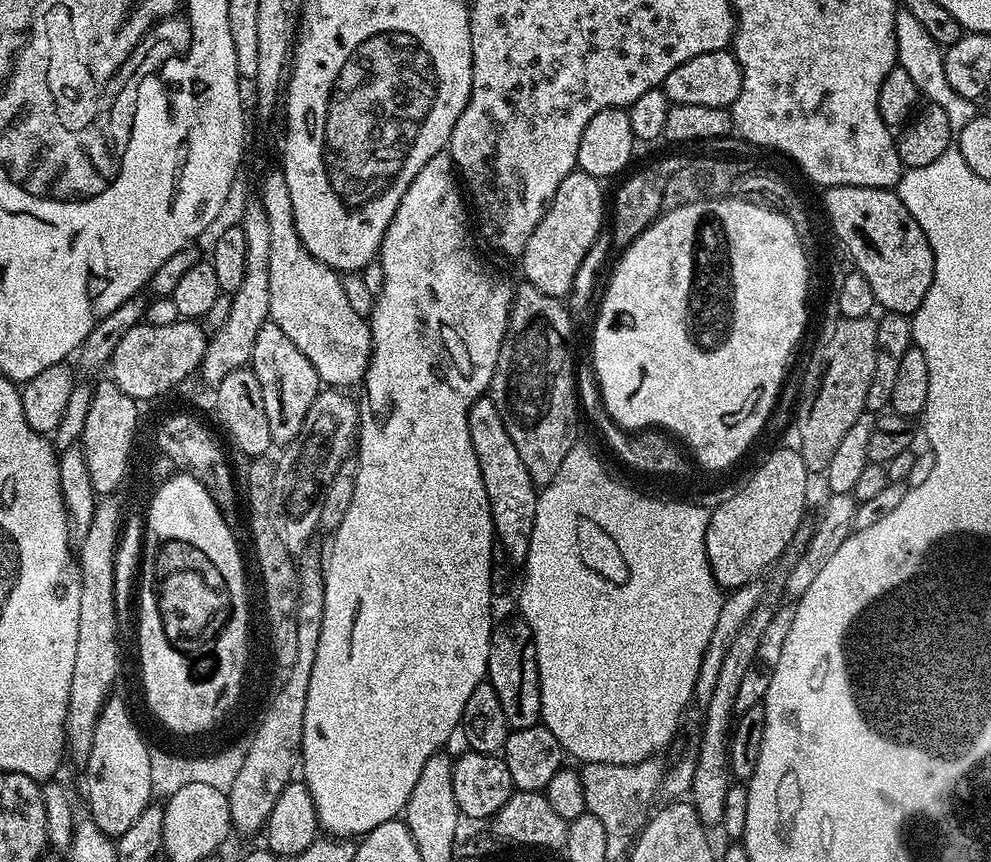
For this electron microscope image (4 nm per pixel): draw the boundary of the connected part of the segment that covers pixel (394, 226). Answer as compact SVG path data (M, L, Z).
M447 151L439 152L434 154L434 158L430 158L430 162L426 162L426 166L422 166L422 170L418 170L414 182L410 182L406 194L402 194L402 202L380 243L378 265L380 264L380 272L384 275L384 285L380 292L378 290L370 317L372 357L368 359L368 369L362 381L364 400L360 404L358 433L360 469L350 510L346 510L342 526L338 526L331 537L332 553L323 569L322 638L318 638L318 654L314 658L314 670L310 674L310 690L302 726L302 780L314 798L319 827L323 831L325 828L328 831L325 833L336 838L363 837L382 826L382 822L395 820L403 813L414 790L414 782L418 782L418 774L422 774L422 766L426 766L428 759L445 747L444 743L451 738L452 731L461 727L460 719L466 710L470 693L474 691L474 686L485 683L488 675L494 627L492 544L494 548L497 539L490 514L490 498L486 498L486 482L482 482L478 454L474 454L474 446L470 442L468 407L491 389L494 370L498 366L498 354L502 350L508 329L514 288L502 277L484 272L484 264L480 261L479 254L472 249L472 240L468 237L468 216L470 220L470 212L458 183L456 165Z

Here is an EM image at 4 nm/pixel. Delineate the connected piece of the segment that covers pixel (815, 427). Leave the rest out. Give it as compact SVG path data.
M872 316L836 318L832 329L817 342L808 373L803 373L802 391L794 409L794 431L800 439L798 451L809 473L823 473L828 469L846 430L866 410L866 394L870 394L877 350L878 330Z

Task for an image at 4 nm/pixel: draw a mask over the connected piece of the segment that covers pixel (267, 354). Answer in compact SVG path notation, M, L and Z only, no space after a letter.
M265 322L262 330L258 330L258 338L254 338L254 354L250 365L252 373L258 378L258 386L262 386L262 406L266 406L266 418L270 422L270 434L272 443L276 446L287 446L294 438L298 438L298 430L302 430L302 422L306 422L306 414L314 402L314 398L322 390L320 376L310 366L310 358L278 330L278 326L271 322Z

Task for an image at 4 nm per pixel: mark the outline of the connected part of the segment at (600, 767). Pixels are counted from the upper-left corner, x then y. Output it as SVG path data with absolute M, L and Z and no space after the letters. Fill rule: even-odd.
M653 758L637 764L590 762L579 769L587 811L606 826L606 834L613 841L624 840L628 835L631 837L641 823L640 815L644 808L653 807L651 804L664 784L664 768L658 761Z

